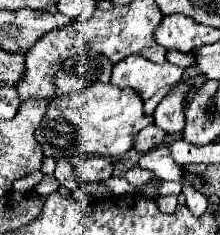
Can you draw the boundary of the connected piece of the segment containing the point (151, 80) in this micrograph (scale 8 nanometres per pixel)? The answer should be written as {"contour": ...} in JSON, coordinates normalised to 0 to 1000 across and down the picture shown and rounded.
{"contour":[[[577,238],[532,264],[505,306],[505,357],[532,374],[605,374],[650,426],[677,426],[723,374],[795,366],[832,323],[832,289],[795,272],[686,272],[650,238]]]}

